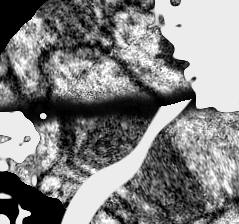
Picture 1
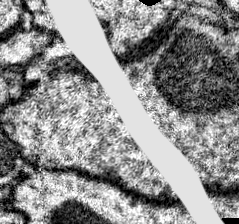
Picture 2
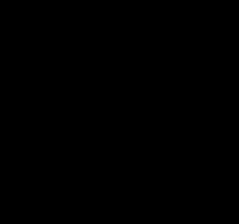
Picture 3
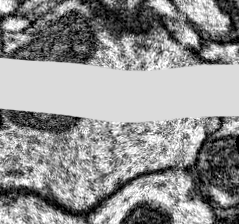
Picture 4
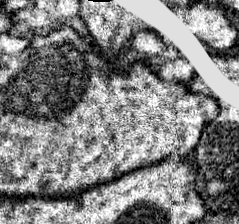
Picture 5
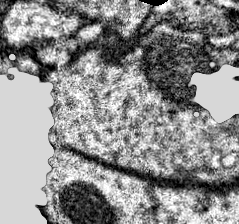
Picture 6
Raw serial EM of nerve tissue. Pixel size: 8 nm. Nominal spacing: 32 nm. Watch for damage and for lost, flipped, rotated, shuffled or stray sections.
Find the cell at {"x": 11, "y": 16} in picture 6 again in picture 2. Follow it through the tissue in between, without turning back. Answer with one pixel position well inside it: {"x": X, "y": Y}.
{"x": 17, "y": 49}

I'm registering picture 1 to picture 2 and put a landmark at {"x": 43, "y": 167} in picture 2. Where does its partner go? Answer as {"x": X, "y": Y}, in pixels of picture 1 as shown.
{"x": 110, "y": 58}

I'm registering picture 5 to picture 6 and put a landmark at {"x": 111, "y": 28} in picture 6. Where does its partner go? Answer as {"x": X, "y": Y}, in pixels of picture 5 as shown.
{"x": 124, "y": 34}

